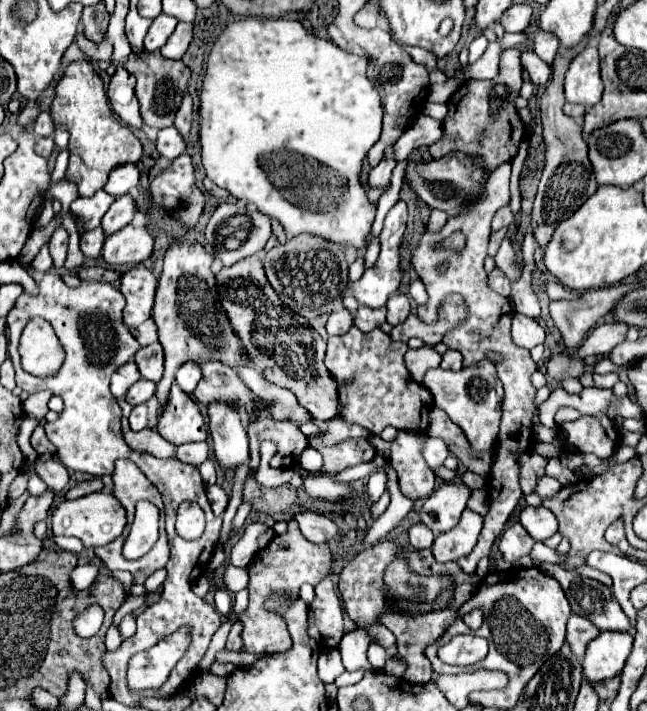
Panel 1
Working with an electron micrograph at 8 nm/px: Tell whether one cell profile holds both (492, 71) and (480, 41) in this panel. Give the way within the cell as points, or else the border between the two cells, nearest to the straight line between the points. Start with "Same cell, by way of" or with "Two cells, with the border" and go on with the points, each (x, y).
Two cells, with the border (469, 64), (471, 65), (472, 63), (478, 61), (478, 59), (482, 57), (484, 51), (486, 51), (490, 43)

